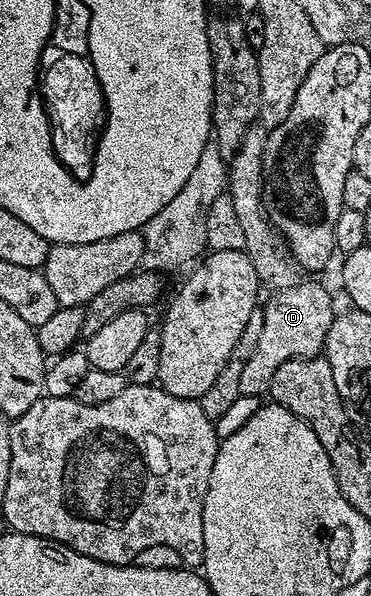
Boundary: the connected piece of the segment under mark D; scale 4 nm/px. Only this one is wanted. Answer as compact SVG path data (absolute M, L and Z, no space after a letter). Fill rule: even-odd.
M301 282L293 284L279 291L274 298L268 300L261 320L261 328L265 333L258 334L255 340L255 348L247 352L245 365L242 372L241 384L244 391L251 392L257 396L263 395L270 389L273 374L283 363L293 358L314 358L320 355L320 352L326 345L328 329L334 322L335 308L331 302L331 296L328 290L319 282Z

